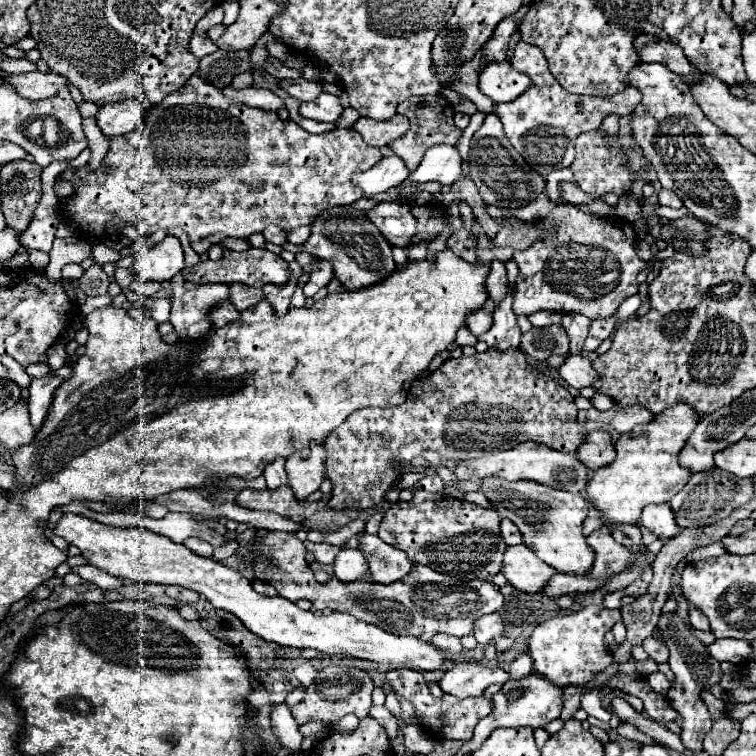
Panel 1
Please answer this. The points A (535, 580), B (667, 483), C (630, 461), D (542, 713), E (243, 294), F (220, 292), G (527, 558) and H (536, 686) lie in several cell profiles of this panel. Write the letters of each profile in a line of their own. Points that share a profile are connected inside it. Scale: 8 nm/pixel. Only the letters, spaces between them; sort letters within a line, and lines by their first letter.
A G
B C
D H
E
F

